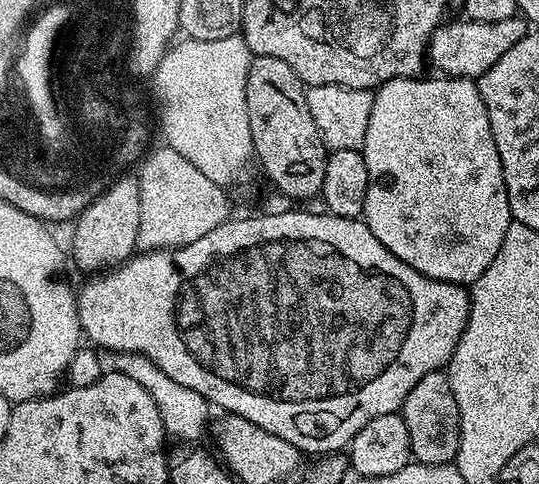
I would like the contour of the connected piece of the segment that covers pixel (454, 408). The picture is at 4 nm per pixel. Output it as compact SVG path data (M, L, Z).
M443 370L434 373L426 373L414 389L406 397L402 408L402 414L406 421L406 429L410 429L410 445L412 446L412 457L415 462L442 465L443 463L451 464L458 453L460 444L460 414L458 413L458 401L454 401L454 389L450 389L450 381Z

